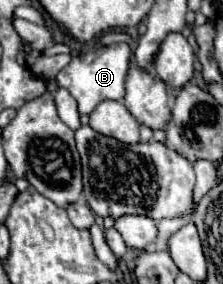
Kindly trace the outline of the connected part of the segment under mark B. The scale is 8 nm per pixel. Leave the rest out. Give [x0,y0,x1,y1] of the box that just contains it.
[57,42,131,114]

